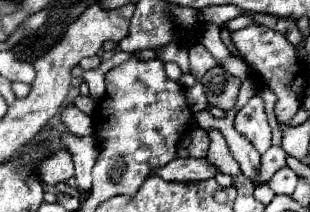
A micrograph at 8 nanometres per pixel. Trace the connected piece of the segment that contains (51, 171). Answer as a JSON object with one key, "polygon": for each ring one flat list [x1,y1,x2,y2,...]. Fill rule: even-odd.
{"polygon":[[68,148,56,150,52,156,42,160,42,166,38,166,40,178,46,184,66,182,70,176,74,176,74,158]]}

